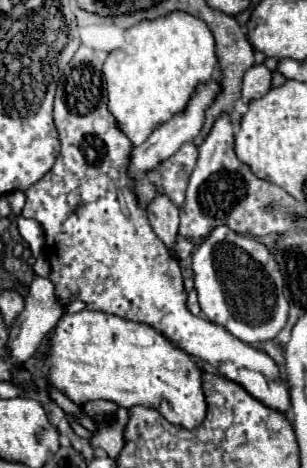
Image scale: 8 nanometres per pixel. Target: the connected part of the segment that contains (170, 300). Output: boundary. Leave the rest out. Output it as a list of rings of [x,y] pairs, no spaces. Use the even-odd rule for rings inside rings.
[[[82,45],[68,63],[64,75],[60,77],[54,99],[54,123],[60,133],[62,151],[54,167],[26,191],[26,205],[22,209],[22,217],[36,219],[44,229],[44,255],[50,261],[50,279],[52,283],[56,283],[60,299],[68,299],[68,303],[74,299],[82,299],[92,311],[112,313],[122,319],[154,327],[178,349],[204,361],[226,379],[240,383],[252,397],[256,397],[264,405],[286,413],[290,409],[290,393],[278,365],[266,353],[224,331],[224,327],[214,325],[204,317],[196,317],[186,309],[186,291],[182,285],[178,261],[172,259],[168,247],[150,229],[146,209],[140,205],[134,193],[134,175],[130,175],[128,171],[134,145],[118,129],[114,115],[108,111],[106,85],[102,95],[102,65],[106,55],[108,53],[104,51]]]

